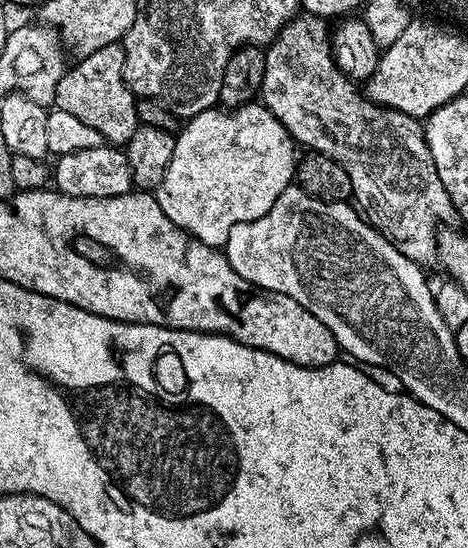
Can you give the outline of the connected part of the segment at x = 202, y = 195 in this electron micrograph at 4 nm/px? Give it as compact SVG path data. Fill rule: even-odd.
M251 102L233 110L215 106L189 117L177 133L172 162L168 162L168 174L156 189L160 210L172 218L187 236L221 249L226 243L232 226L240 222L252 222L268 210L280 198L282 191L291 187L295 179L296 141L285 126L270 113L265 104Z

